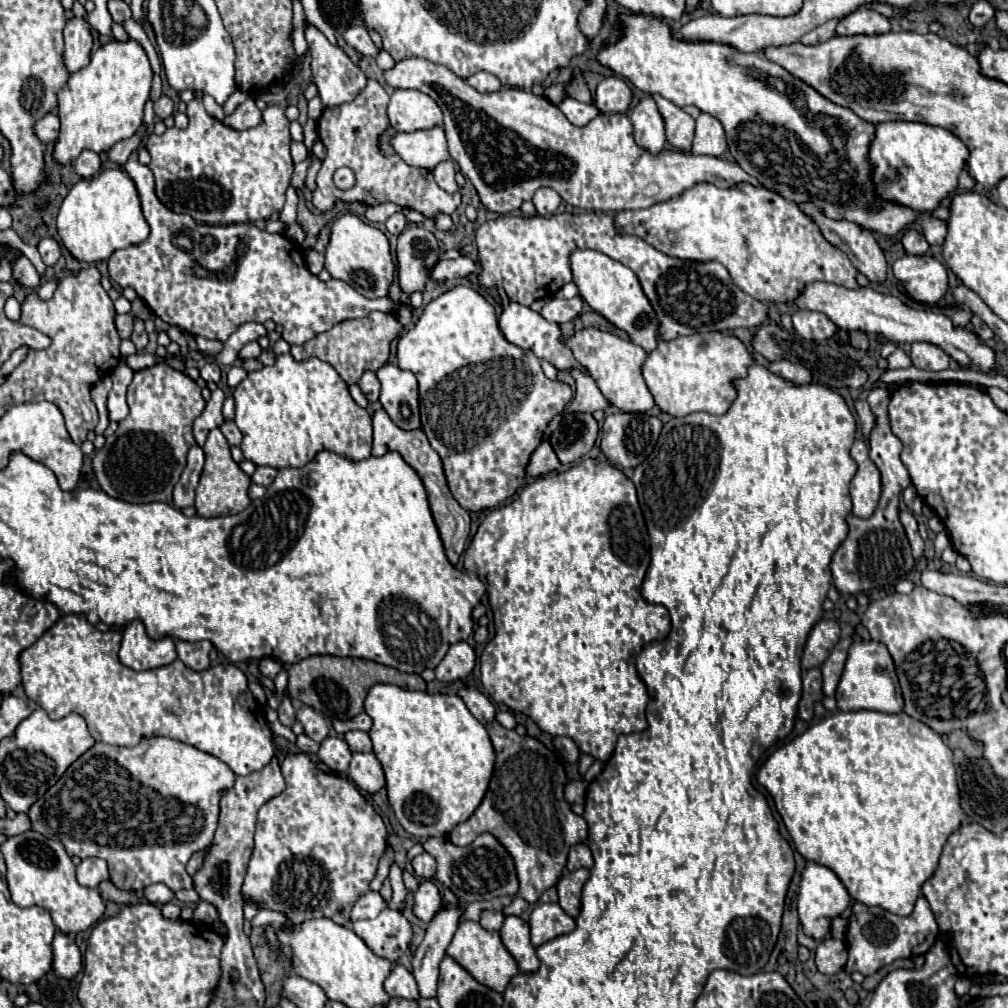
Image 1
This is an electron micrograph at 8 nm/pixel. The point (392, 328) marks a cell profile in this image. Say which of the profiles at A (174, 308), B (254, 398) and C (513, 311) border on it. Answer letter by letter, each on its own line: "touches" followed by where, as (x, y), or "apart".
A: touches (341, 322)
B: touches (324, 362)
C: apart

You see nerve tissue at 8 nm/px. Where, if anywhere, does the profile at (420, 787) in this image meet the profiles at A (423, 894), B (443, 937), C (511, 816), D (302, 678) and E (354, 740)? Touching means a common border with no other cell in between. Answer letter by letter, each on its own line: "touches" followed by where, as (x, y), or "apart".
A: apart
B: apart
C: touches (488, 783)
D: touches (389, 683)
E: touches (371, 741)

